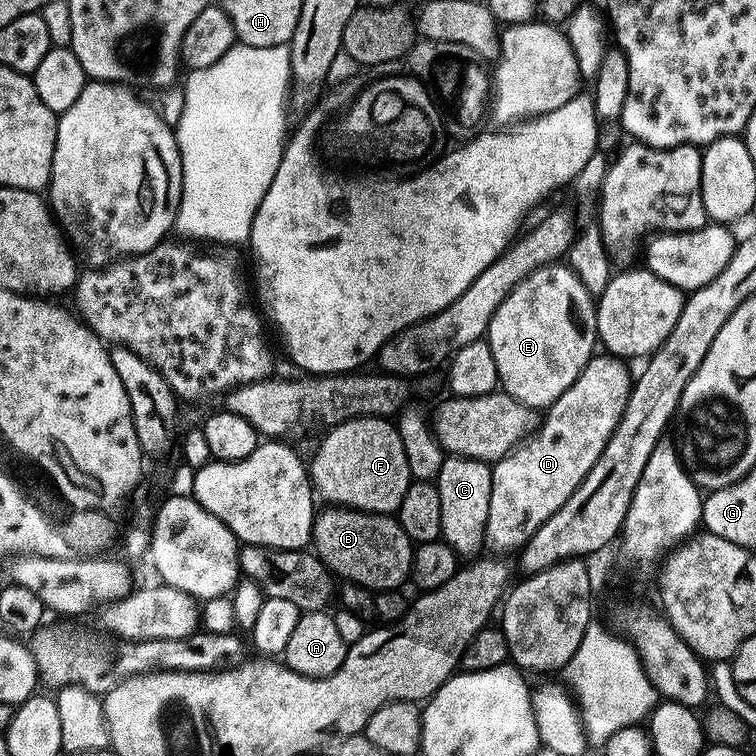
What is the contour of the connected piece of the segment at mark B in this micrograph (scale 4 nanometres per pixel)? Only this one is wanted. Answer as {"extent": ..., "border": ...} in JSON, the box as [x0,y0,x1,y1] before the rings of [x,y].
{"extent":[311,506,414,590],"border":[[[328,506],[325,512],[317,511],[312,521],[311,547],[333,577],[369,590],[396,590],[409,577],[414,545],[402,530],[399,519],[378,512],[362,512],[355,508]]]}

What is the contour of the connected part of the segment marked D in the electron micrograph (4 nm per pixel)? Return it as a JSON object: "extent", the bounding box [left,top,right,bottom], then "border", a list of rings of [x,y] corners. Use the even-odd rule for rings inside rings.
{"extent":[484,354,634,554],"border":[[[611,354],[593,355],[592,359],[588,361],[588,365],[580,371],[578,378],[573,384],[568,387],[561,394],[559,398],[553,403],[549,404],[546,409],[546,415],[548,418],[539,425],[538,431],[530,439],[527,439],[524,443],[512,449],[508,455],[501,458],[501,460],[495,461],[491,465],[492,469],[492,489],[490,490],[490,514],[486,518],[486,530],[484,531],[484,543],[489,553],[500,554],[496,552],[513,552],[513,554],[519,553],[527,544],[528,539],[539,530],[539,528],[551,518],[551,516],[558,510],[562,510],[562,506],[566,506],[566,502],[570,498],[570,494],[574,494],[574,490],[578,490],[578,486],[586,478],[586,474],[590,474],[590,470],[594,466],[594,462],[598,462],[598,458],[602,454],[602,450],[606,446],[608,439],[614,434],[614,430],[618,426],[620,419],[628,406],[628,396],[632,393],[632,387],[634,385],[633,373],[628,373],[628,368],[623,359],[617,358]]]}

